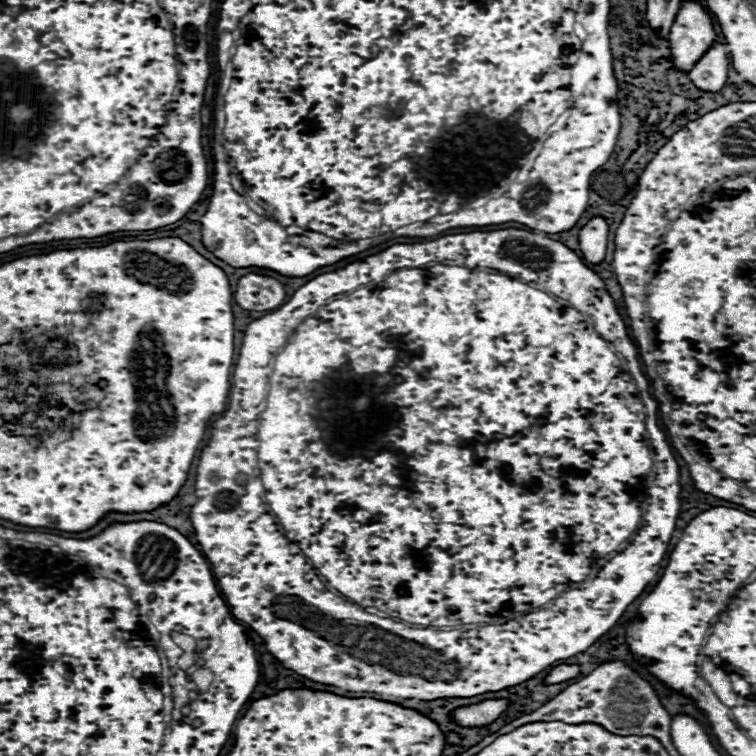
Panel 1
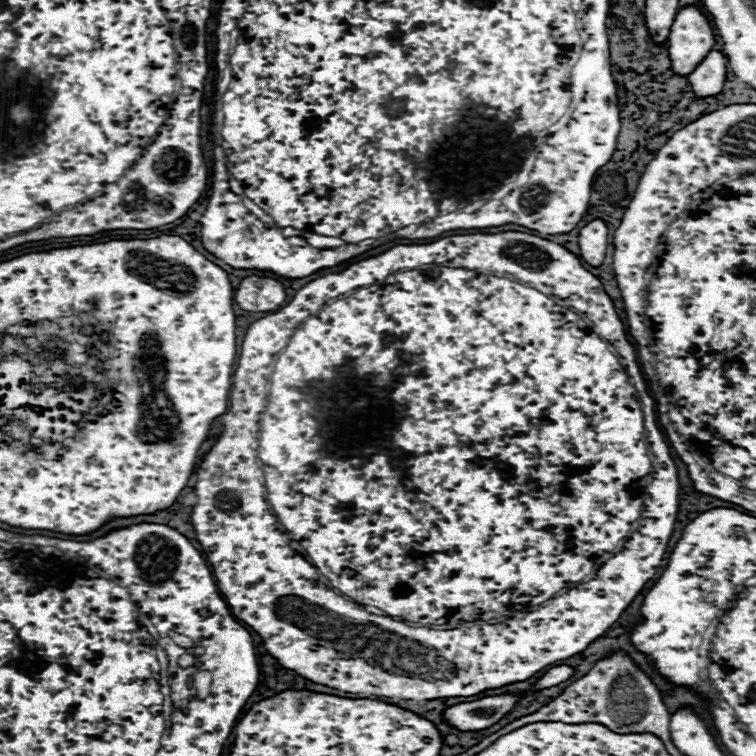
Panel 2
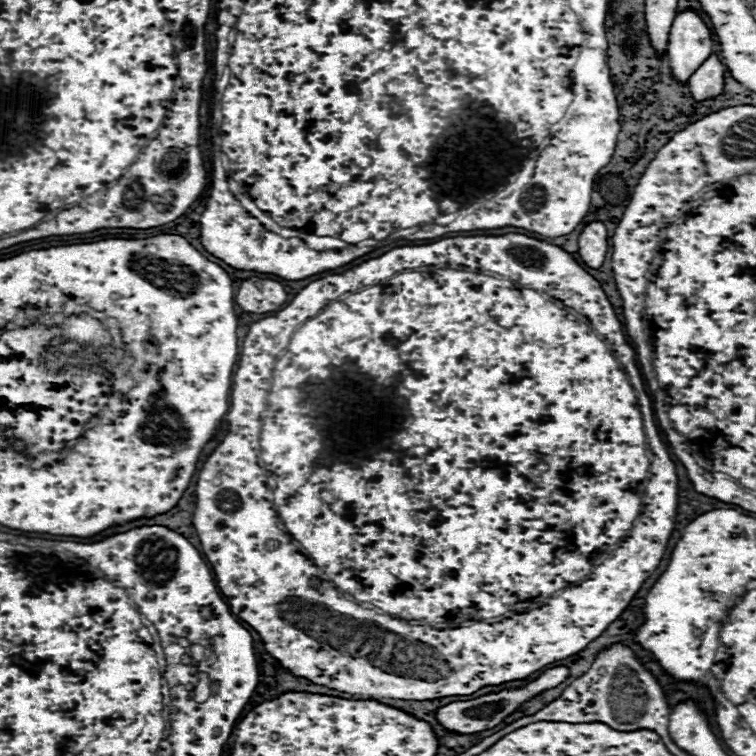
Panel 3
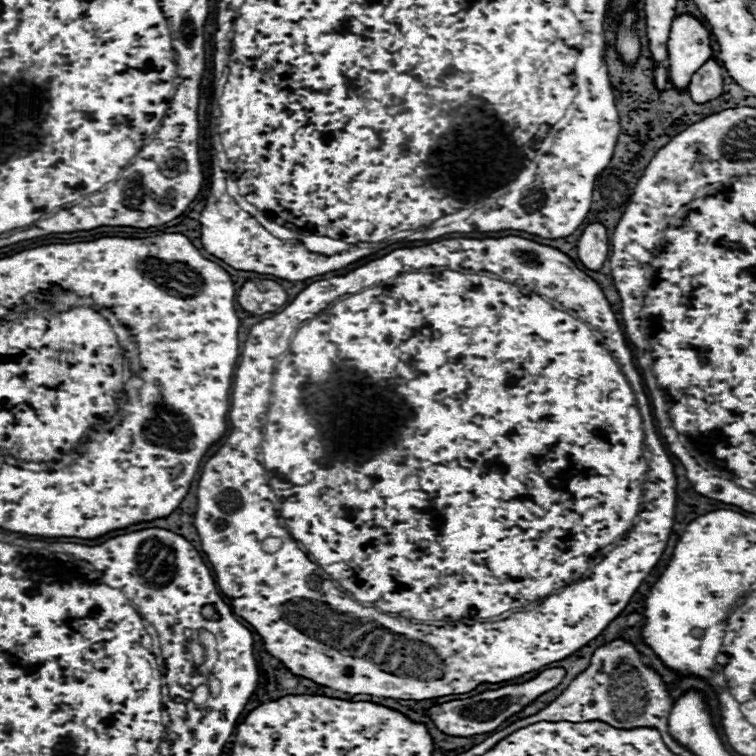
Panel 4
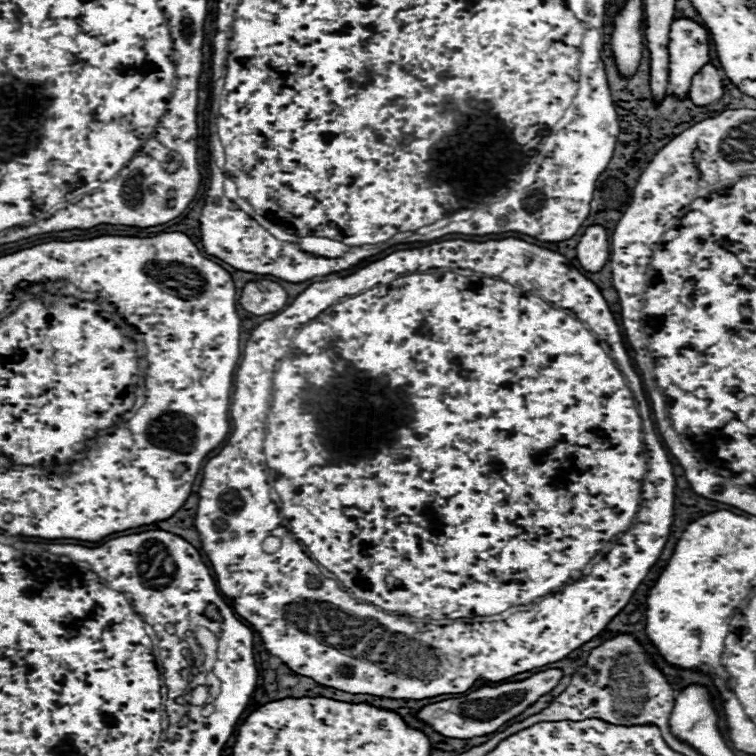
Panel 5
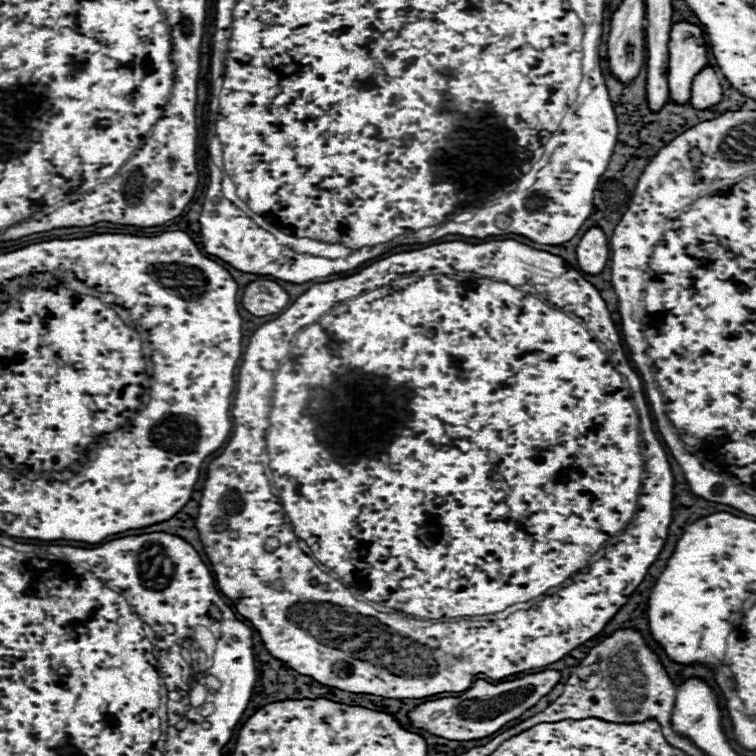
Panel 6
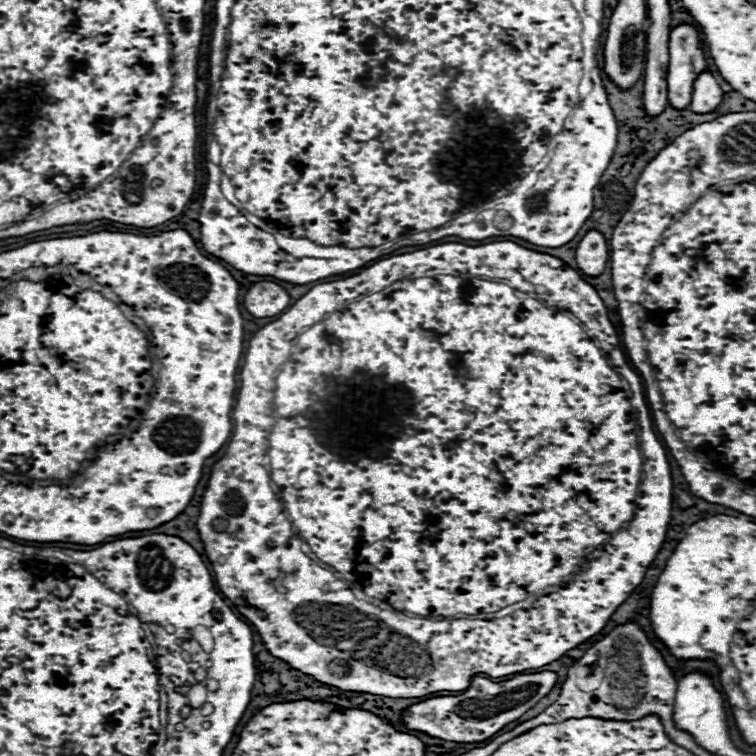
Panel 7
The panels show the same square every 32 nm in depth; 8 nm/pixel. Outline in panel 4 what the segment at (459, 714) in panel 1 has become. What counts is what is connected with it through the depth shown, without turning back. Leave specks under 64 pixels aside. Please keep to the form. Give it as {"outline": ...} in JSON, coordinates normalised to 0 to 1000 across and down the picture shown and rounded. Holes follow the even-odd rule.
{"outline":[[[728,884],[728,886],[714,889],[704,899],[690,902],[690,905],[669,905],[669,907],[661,907],[656,913],[640,913],[640,915],[632,915],[632,918],[622,918],[619,923],[611,923],[611,926],[595,926],[595,929],[574,931],[561,944],[577,958],[577,963],[582,968],[587,968],[593,974],[619,976],[619,974],[630,974],[630,971],[653,968],[667,952],[690,942],[701,929],[706,929],[720,915],[735,910],[743,902],[746,892],[749,892],[746,884]]]}

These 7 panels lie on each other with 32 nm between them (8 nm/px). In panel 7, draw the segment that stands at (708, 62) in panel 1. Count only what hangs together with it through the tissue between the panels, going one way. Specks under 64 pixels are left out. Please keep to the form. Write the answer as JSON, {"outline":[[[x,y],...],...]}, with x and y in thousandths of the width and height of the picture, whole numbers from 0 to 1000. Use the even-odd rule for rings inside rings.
{"outline":[[[929,95],[915,116],[915,135],[913,146],[923,151],[934,151],[947,146],[955,138],[955,119],[947,108],[947,103],[939,95]]]}

